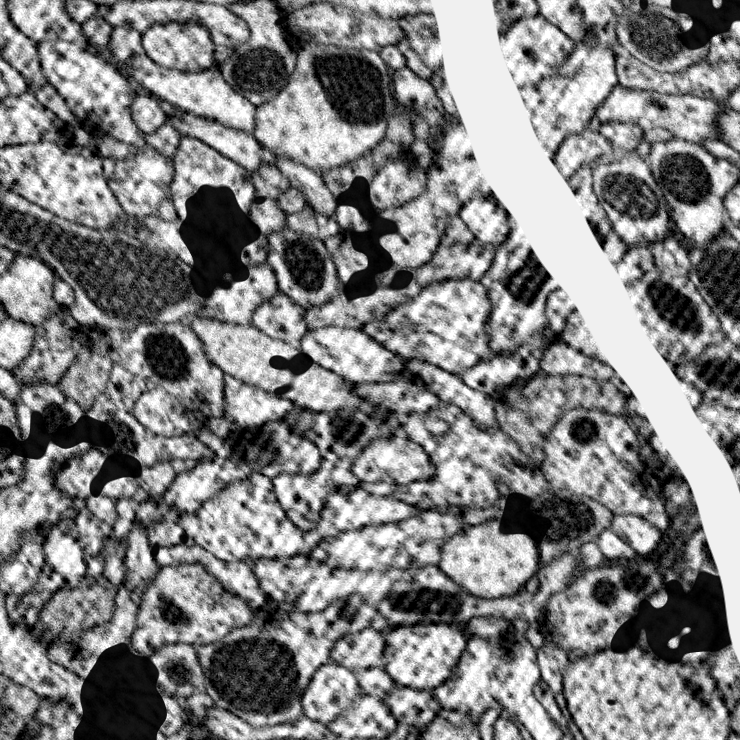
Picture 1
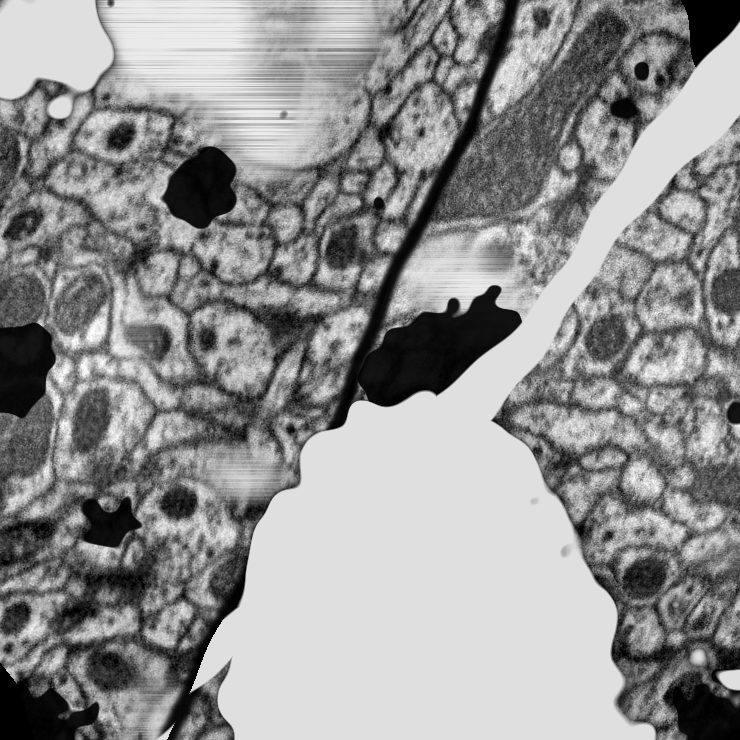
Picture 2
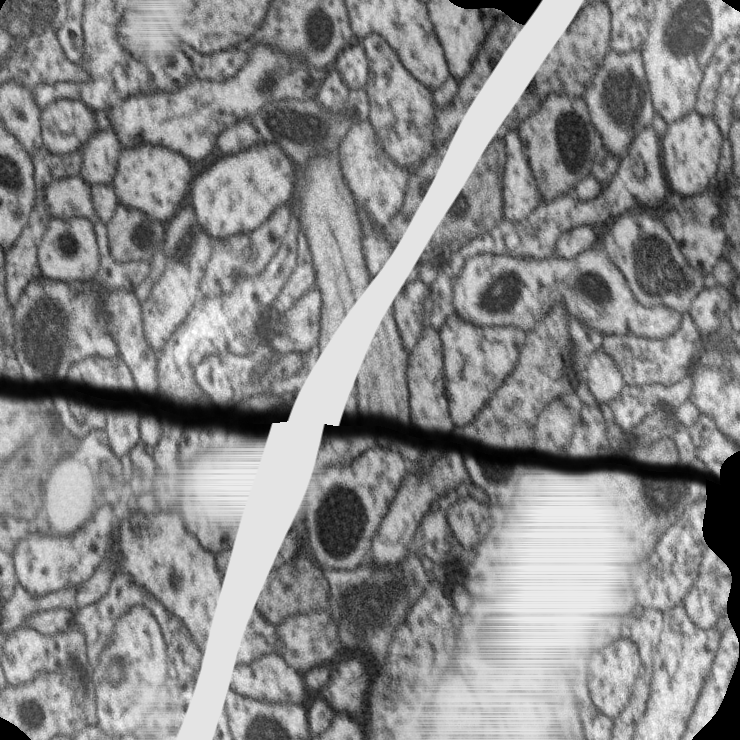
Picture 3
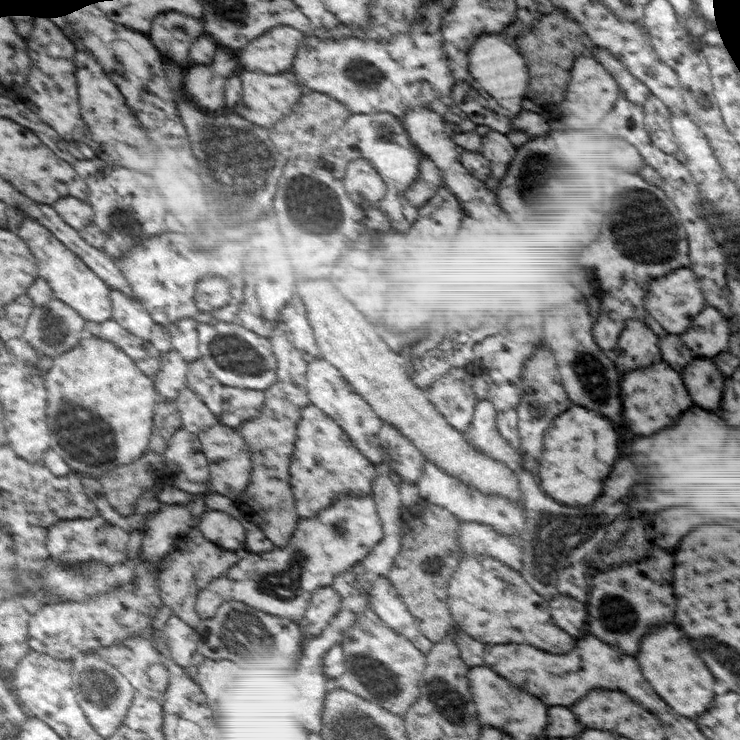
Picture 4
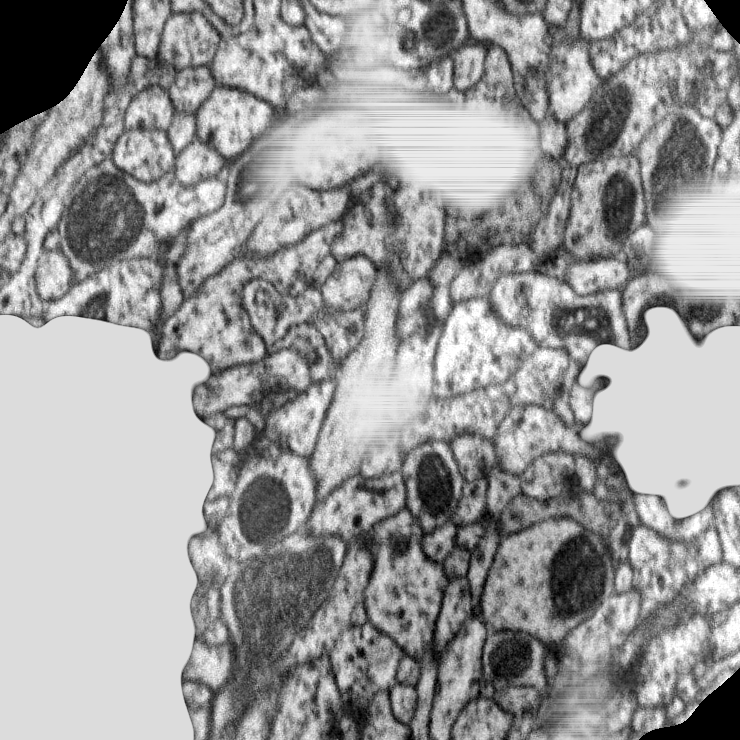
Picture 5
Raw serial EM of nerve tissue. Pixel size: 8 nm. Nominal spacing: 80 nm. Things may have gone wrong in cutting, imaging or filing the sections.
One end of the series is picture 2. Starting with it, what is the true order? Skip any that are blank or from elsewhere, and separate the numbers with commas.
2, 1, 5, 4, 3

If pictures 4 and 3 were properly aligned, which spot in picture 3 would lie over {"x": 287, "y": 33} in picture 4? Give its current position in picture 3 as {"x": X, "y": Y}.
{"x": 240, "y": 681}

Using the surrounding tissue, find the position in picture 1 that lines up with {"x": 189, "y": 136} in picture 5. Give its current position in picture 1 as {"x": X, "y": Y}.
{"x": 382, "y": 672}

